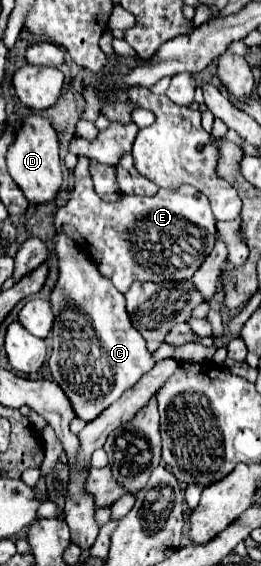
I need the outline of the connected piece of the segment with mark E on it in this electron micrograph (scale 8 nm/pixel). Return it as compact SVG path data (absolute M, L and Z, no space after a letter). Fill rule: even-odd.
M78 158L78 166L74 170L74 190L72 198L64 208L60 208L54 216L54 226L58 234L66 234L72 238L84 252L88 252L90 260L98 266L100 274L108 278L120 292L126 292L132 282L172 282L172 280L188 280L202 266L204 258L214 248L216 240L216 220L210 214L210 202L206 196L198 194L192 186L182 186L182 190L158 190L156 196L122 196L118 202L108 204L94 194L90 176L88 176L88 158ZM188 226L196 226L196 232L190 232Z

